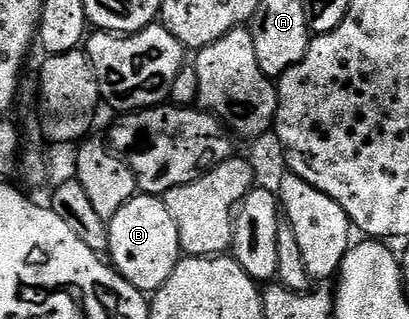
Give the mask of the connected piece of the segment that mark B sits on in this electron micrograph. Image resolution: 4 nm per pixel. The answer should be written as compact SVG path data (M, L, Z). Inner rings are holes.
M140 193L118 210L118 215L108 222L108 252L110 264L116 272L122 274L126 283L130 283L138 292L151 295L170 279L170 271L180 262L182 250L178 239L178 227L174 219L170 216L170 211L166 211L163 200L159 196L150 193Z

